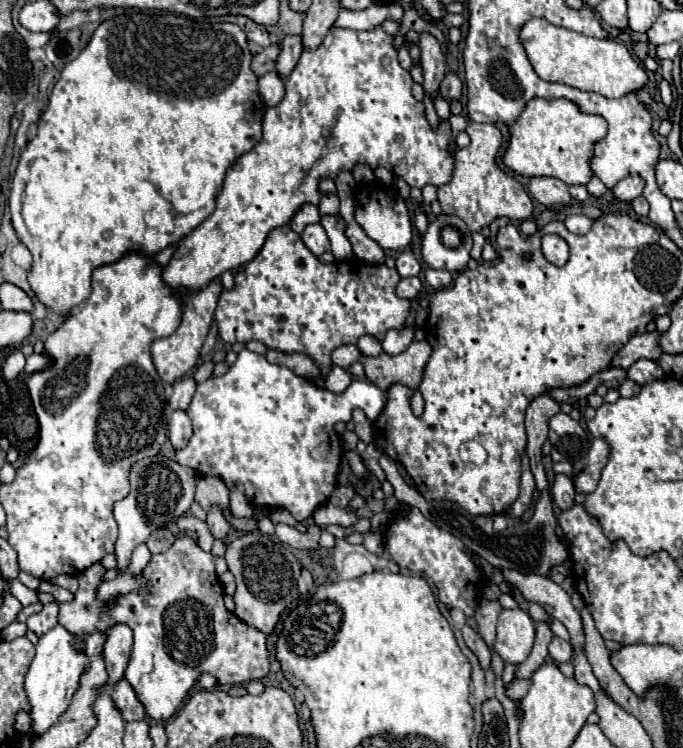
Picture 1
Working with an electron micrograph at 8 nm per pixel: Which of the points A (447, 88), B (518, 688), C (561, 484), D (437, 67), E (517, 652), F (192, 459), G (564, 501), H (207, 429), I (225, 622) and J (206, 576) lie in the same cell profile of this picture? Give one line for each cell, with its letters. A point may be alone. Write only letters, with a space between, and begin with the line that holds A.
A
B
C G
D
E
F H
I J

